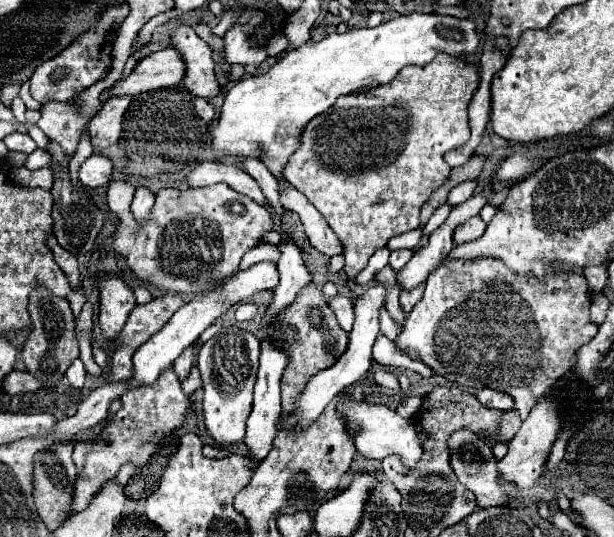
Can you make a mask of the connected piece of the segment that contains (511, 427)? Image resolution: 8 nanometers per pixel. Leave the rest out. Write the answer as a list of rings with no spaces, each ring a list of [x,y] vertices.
[[[507,411],[507,415],[501,419],[501,431],[497,433],[499,441],[509,441],[521,427],[521,419],[517,411]]]

